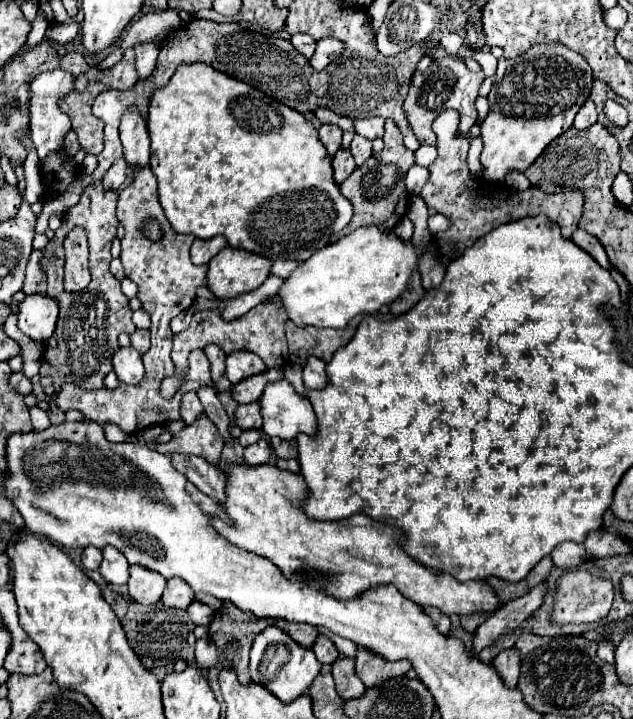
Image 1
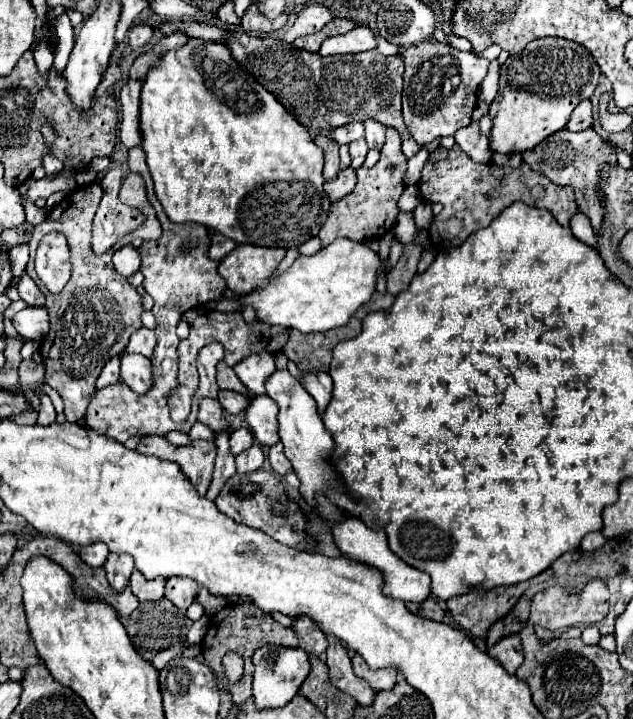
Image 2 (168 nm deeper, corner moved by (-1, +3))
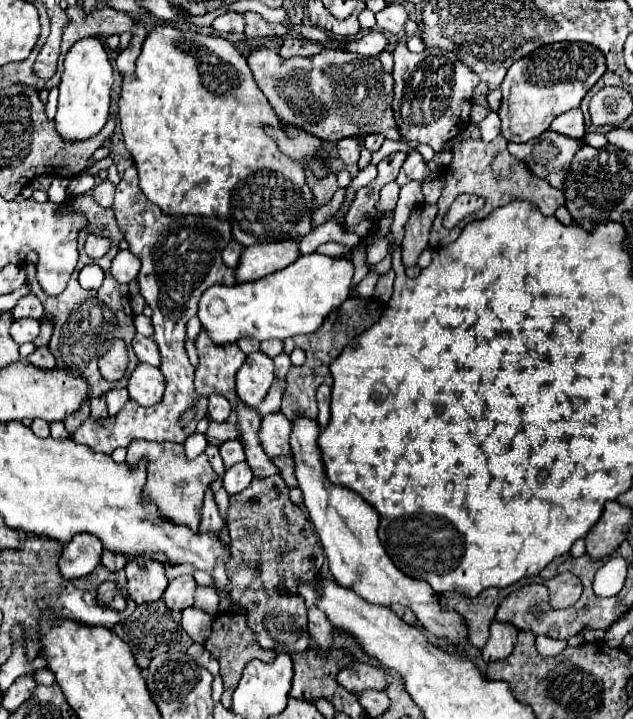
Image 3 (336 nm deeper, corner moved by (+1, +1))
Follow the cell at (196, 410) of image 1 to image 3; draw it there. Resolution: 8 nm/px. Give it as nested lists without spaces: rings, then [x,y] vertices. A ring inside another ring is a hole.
[[[211,421],[205,437],[207,437],[207,441],[211,445],[221,445],[221,443],[225,443],[229,439],[239,439],[239,431],[235,431],[235,425],[231,425],[231,423],[215,423],[215,421]]]

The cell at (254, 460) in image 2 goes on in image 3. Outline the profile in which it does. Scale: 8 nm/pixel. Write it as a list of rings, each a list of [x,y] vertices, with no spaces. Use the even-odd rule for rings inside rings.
[[[241,461],[237,465],[233,465],[231,469],[225,471],[223,475],[223,489],[227,491],[227,495],[235,495],[235,493],[241,493],[241,489],[245,489],[253,479],[253,471],[251,467]]]

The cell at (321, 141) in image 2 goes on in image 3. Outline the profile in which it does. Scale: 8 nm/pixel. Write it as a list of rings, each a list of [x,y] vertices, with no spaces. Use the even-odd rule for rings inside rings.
[[[309,169],[305,171],[305,181],[309,185],[309,189],[313,191],[315,197],[315,209],[319,209],[319,205],[325,205],[333,193],[337,191],[337,175],[329,173],[325,179],[317,179]]]

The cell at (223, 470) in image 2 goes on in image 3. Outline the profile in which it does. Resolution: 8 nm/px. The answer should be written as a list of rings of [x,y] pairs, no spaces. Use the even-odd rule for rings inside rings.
[[[207,491],[205,493],[205,503],[203,503],[203,517],[201,517],[201,525],[199,525],[199,531],[205,533],[205,531],[211,531],[215,535],[219,535],[219,531],[223,529],[223,519],[217,511],[217,505],[215,505],[215,499],[213,499],[213,493]]]

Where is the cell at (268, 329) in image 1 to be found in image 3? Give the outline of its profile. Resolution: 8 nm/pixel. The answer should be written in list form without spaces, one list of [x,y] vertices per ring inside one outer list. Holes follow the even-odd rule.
[[[201,329],[197,337],[197,353],[199,353],[199,369],[195,371],[195,387],[199,395],[213,395],[219,393],[227,397],[227,401],[233,405],[233,412],[229,421],[235,421],[235,373],[245,363],[245,353],[237,345],[217,347],[211,343],[207,331]]]

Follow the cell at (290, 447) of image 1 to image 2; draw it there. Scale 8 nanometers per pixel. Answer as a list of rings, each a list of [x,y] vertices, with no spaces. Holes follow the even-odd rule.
[[[275,443],[275,445],[269,449],[269,461],[271,461],[273,471],[279,473],[279,475],[287,475],[287,473],[293,469],[291,463],[289,463],[289,459],[287,459],[285,453],[283,453],[281,443]]]

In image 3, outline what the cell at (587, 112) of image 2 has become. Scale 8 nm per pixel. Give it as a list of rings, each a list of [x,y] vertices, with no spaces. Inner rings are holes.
[[[571,109],[563,115],[559,115],[553,123],[551,123],[551,131],[567,135],[571,139],[581,139],[585,133],[585,123],[583,123],[583,113],[581,109]]]

